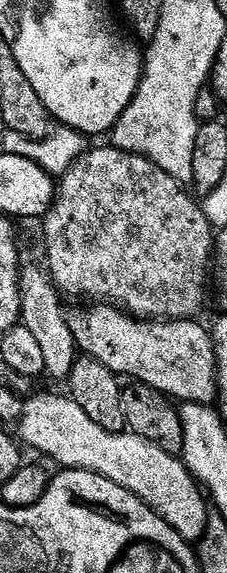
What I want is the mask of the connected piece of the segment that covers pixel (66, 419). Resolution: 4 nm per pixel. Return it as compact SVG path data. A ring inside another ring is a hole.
M44 393L30 402L27 400L16 428L22 436L21 444L27 450L35 449L51 457L62 469L83 469L124 487L167 521L186 542L197 543L206 534L208 501L182 461L129 431L104 432L88 419L88 415L84 415L82 408L69 395L57 397L54 393Z

